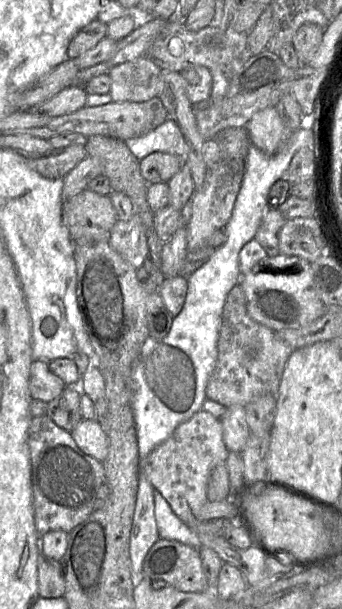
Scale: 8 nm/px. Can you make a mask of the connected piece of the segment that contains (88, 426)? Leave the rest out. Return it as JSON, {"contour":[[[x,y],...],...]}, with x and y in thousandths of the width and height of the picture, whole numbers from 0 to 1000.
{"contour":[[[237,690],[205,709],[225,732],[281,755],[301,759],[316,747],[316,716],[278,690]]]}

